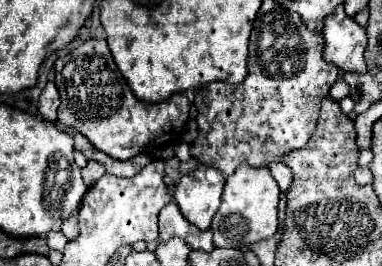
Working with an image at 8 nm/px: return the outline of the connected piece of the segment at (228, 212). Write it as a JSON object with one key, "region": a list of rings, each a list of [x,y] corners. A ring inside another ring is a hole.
{"region":[[[242,164],[238,172],[226,178],[222,206],[218,208],[210,226],[214,232],[214,246],[236,248],[272,238],[278,230],[278,220],[276,220],[278,194],[280,188],[276,180],[270,176],[268,168],[250,168],[248,164]]]}

